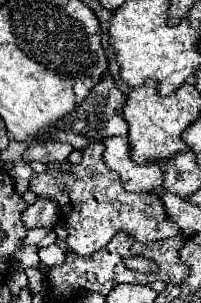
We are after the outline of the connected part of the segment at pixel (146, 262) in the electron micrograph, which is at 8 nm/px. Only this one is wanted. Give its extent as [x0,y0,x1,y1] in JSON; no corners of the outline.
[126,258,158,273]

